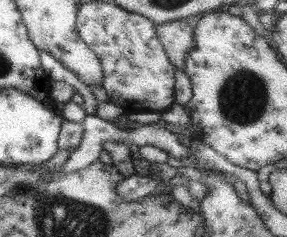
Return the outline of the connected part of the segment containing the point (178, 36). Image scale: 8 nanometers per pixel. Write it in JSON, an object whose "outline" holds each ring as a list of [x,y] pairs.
{"outline":[[[181,21],[156,25],[154,32],[166,58],[176,71],[184,71],[184,59],[192,49],[192,28]]]}

